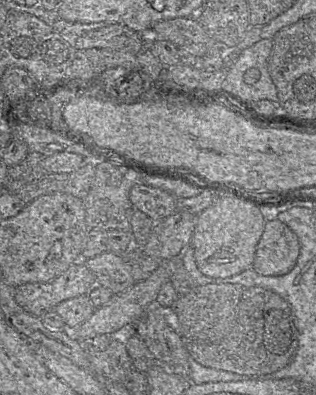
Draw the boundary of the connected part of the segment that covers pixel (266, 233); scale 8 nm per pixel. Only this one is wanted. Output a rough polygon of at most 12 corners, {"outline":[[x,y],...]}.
{"outline":[[268,219],[252,268],[282,276],[296,265],[297,235]]}

